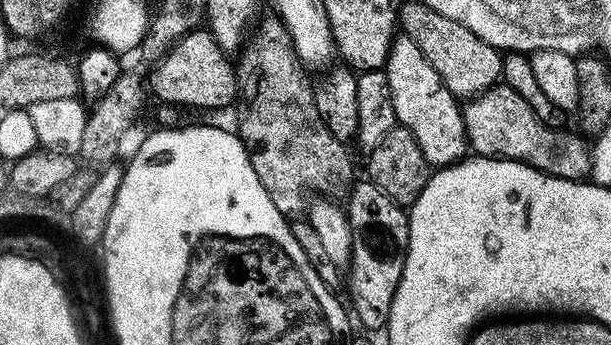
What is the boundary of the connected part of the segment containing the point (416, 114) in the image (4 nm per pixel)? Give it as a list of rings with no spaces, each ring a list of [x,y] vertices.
[[[406,36],[393,38],[383,71],[390,84],[390,100],[394,104],[397,123],[405,126],[414,136],[414,140],[418,140],[418,148],[422,148],[422,156],[426,156],[429,167],[453,166],[455,162],[461,161],[470,150],[461,103],[450,92],[450,88],[444,86],[444,81],[438,76],[438,72],[434,72],[430,60],[422,56],[422,48],[418,48],[418,44],[414,44],[414,40]]]

